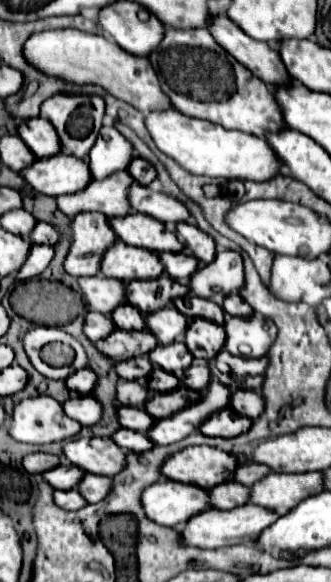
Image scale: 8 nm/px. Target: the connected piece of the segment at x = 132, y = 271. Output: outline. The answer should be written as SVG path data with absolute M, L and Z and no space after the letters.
M120 240L112 244L100 262L100 272L116 280L134 278L154 278L162 274L162 264L158 264L158 254L146 252L144 248L130 248Z

